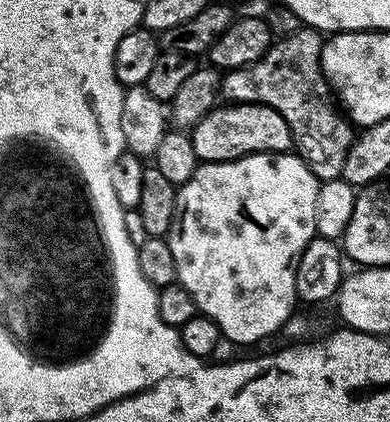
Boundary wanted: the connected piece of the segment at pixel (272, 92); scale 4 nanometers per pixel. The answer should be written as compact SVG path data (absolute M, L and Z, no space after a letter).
M303 27L287 37L279 37L270 46L270 50L256 63L239 69L231 69L222 78L221 100L235 105L267 105L272 107L288 123L290 134L294 136L294 145L303 161L310 166L319 182L336 181L341 178L344 159L348 147L354 142L356 133L351 122L344 116L343 110L336 104L335 94L330 82L322 73L322 46L324 37L317 29Z

